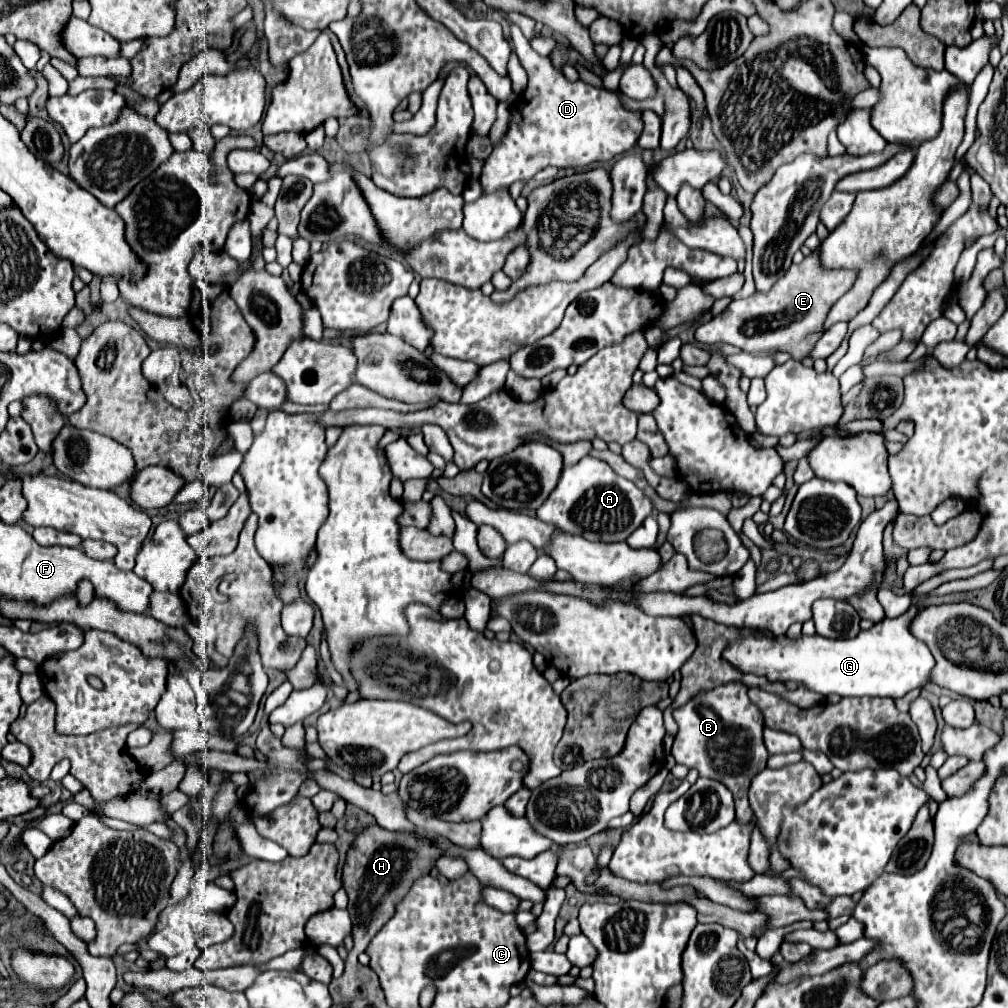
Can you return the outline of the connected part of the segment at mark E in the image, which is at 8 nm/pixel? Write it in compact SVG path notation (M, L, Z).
M818 251L806 257L800 265L790 265L786 275L778 279L770 291L756 291L746 299L732 301L720 315L698 325L696 341L704 345L730 343L734 347L740 347L742 351L778 349L788 351L794 359L806 357L812 345L822 335L820 325L824 323L828 305L832 305L832 301L838 301L840 295L844 295L856 279L852 271L824 273L824 269L816 269L816 257Z

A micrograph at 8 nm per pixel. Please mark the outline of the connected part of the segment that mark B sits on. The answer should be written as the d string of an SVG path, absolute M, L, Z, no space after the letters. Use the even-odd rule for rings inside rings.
M728 683L708 693L698 693L686 705L674 709L674 719L680 727L672 747L676 763L698 769L702 777L720 779L728 785L736 801L736 819L748 821L752 815L748 787L752 777L766 767L770 755L762 741L764 717L760 709L748 701L748 687L744 683Z

